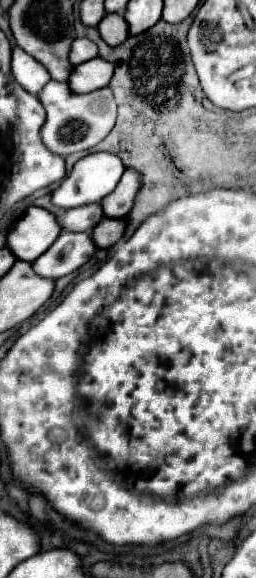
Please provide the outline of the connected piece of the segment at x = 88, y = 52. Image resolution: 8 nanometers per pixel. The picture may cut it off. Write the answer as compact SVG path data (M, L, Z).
M87 37L83 39L75 39L71 43L71 49L69 49L69 63L75 67L75 65L81 65L89 59L97 57L97 45L93 41L89 41Z

